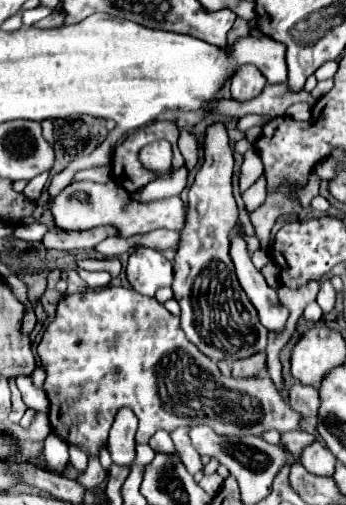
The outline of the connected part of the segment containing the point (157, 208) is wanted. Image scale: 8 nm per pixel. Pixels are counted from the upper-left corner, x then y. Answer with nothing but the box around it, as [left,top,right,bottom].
[51,180,187,236]

